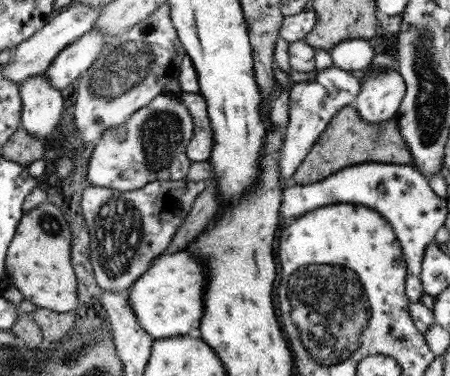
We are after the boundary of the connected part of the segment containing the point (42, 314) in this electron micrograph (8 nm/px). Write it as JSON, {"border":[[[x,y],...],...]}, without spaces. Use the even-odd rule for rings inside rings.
{"border":[[[38,307],[31,315],[41,328],[45,344],[70,335],[76,321],[74,311],[58,313]]]}

